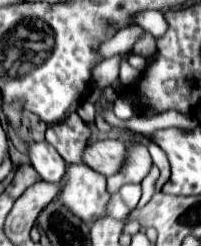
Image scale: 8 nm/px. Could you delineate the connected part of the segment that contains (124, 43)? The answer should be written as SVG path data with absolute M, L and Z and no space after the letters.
M135 25L119 29L113 39L109 39L109 41L105 41L105 45L101 45L101 59L109 59L113 55L127 53L141 35L143 35L143 29L135 27Z

